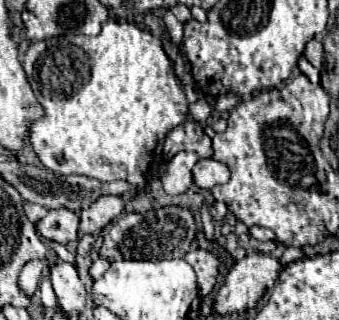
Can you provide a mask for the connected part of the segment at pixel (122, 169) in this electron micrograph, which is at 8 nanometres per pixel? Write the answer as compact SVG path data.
M104 22L98 36L68 34L34 42L24 54L24 70L46 112L44 118L32 122L30 144L40 162L54 174L84 174L102 182L128 180L140 188L156 146L174 126L188 120L186 96L160 40L128 22Z

